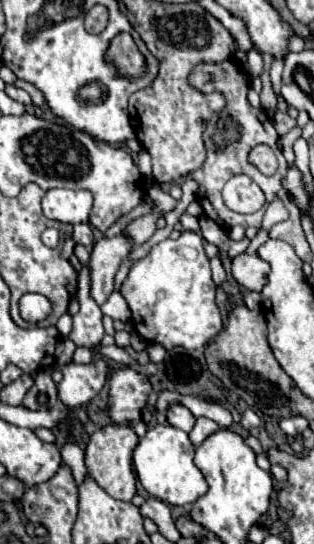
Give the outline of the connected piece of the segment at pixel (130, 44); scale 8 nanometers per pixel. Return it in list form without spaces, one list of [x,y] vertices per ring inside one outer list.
[[[119,34],[111,42],[107,58],[125,74],[125,76],[139,76],[143,74],[143,56],[139,54],[133,38],[129,34]]]

